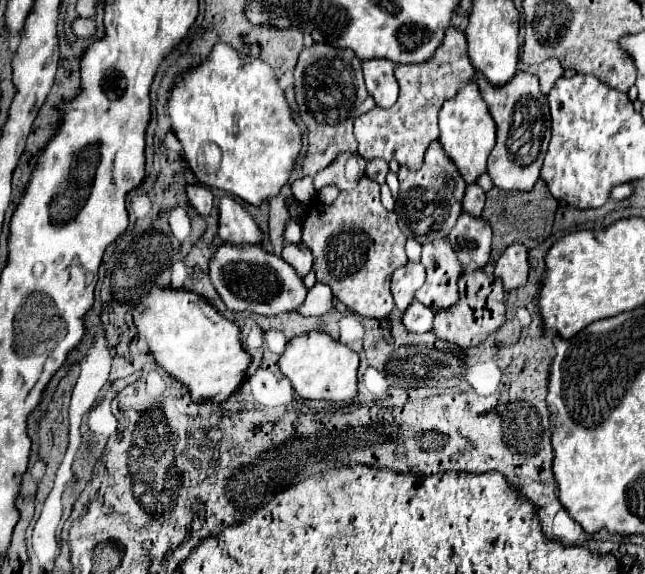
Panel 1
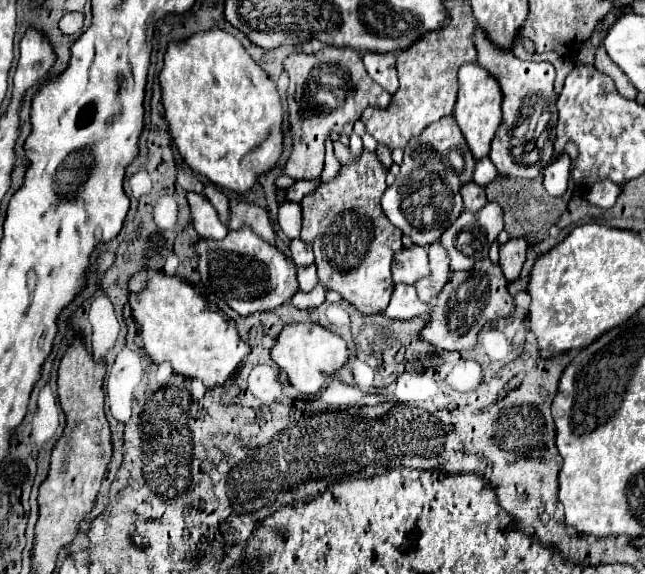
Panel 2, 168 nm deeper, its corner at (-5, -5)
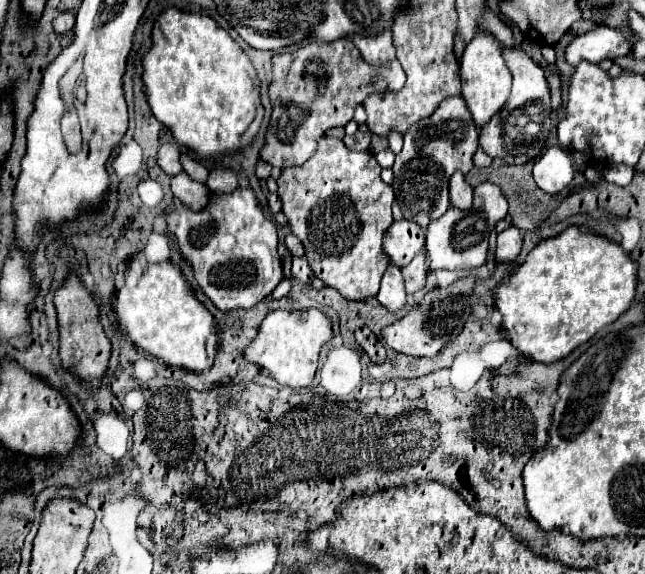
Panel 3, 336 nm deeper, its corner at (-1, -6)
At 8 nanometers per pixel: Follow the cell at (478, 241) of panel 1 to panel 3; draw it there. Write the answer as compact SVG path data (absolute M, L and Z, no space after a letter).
M483 183L475 187L475 201L469 211L461 211L451 207L439 221L431 221L427 227L427 259L431 269L475 269L483 265L487 257L487 243L489 235L499 221L507 215L507 201L497 185Z

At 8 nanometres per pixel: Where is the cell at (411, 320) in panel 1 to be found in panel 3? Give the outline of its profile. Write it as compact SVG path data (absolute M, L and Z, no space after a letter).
M389 265L383 281L381 281L381 291L377 295L377 301L389 311L401 311L407 305L407 293L405 293L405 285L403 285L403 275L401 269L395 265Z

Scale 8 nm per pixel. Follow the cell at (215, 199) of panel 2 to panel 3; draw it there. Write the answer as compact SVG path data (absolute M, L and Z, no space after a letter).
M181 155L181 161L183 161L185 173L187 173L193 181L197 181L197 183L207 183L209 171L207 171L207 167L205 167L203 163L199 163L199 161L195 161L195 159L187 157L187 155Z

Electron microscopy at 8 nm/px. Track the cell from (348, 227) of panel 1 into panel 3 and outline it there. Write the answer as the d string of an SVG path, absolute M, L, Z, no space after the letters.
M323 137L317 145L315 157L307 165L283 169L283 175L277 179L279 197L283 201L283 211L289 219L293 235L305 245L305 257L315 273L327 287L337 289L349 301L367 301L377 297L379 283L389 265L387 255L383 253L383 235L391 227L391 205L393 189L381 181L381 167L375 161L371 151L351 151L337 137Z

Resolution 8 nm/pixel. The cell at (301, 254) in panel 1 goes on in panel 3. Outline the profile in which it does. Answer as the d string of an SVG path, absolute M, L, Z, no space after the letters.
M287 235L285 237L285 245L287 245L287 249L289 249L291 255L295 255L295 257L303 257L305 255L305 249L303 249L301 241L295 235Z

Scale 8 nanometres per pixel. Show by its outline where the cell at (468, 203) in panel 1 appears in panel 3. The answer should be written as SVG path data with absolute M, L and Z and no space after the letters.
M453 173L451 181L449 181L449 189L451 189L451 205L457 209L471 209L473 205L473 187L467 185L463 173Z

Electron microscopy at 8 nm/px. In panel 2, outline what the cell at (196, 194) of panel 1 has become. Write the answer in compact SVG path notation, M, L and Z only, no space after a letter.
M185 170L177 172L177 182L179 182L185 190L193 190L193 192L197 192L197 194L203 194L203 182L201 182L201 178L199 178L197 174L193 174L193 172L185 172Z

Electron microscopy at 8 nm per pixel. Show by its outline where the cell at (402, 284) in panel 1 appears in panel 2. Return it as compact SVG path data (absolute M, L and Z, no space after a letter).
M413 244L411 248L403 248L399 256L395 256L393 266L393 282L399 284L415 284L421 276L429 274L429 262L427 262L427 248Z

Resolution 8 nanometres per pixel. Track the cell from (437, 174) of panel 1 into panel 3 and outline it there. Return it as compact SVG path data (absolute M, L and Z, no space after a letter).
M461 97L443 99L431 117L415 123L407 131L405 145L393 163L395 179L391 183L397 201L403 205L403 219L427 227L449 209L449 179L457 169L473 167L471 159L479 147L477 139L479 133Z

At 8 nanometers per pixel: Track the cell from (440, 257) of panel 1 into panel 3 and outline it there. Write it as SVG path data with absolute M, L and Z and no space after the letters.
M419 253L405 269L403 269L403 279L405 279L405 289L407 295L417 293L419 289L425 287L427 281L427 273L429 273L429 265L427 265L427 253Z

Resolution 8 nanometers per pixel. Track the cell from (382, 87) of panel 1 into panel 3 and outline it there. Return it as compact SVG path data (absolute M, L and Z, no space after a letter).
M391 31L381 33L379 37L353 37L353 43L363 55L363 61L371 67L383 67L395 59Z

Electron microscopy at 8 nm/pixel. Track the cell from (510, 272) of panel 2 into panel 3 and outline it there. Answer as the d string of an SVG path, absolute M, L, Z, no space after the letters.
M507 227L503 233L497 235L497 261L511 263L521 253L521 233L515 227Z

